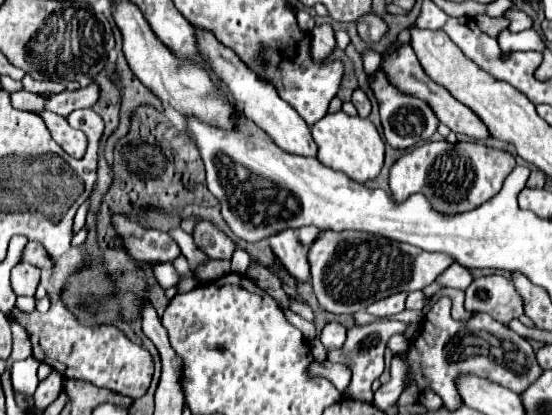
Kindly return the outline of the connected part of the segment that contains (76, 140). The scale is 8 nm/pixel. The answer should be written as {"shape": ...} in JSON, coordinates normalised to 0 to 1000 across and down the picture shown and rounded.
{"shape":[[[78,270],[74,280],[78,280],[78,289],[82,289],[82,299],[85,299],[85,308],[89,308],[92,328],[96,328],[96,337],[107,342],[107,352],[121,371],[129,371],[136,381],[147,381],[150,366],[154,366],[154,357],[158,357],[154,323],[147,313],[129,308],[114,280],[89,275],[89,270]]]}

